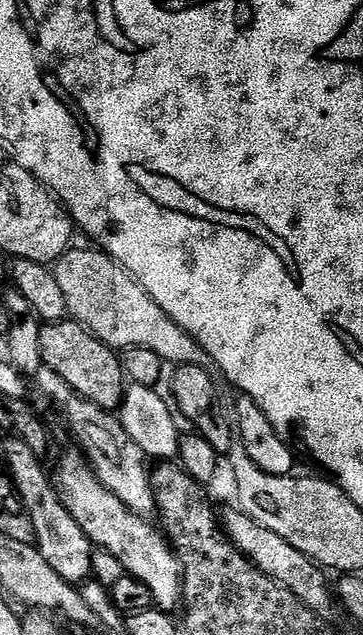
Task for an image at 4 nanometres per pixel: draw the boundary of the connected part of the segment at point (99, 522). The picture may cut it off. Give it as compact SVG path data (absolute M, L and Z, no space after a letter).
M79 451L76 452L66 453L57 462L56 472L54 468L54 483L56 485L56 493L60 496L60 501L66 506L66 510L70 510L74 522L78 522L78 526L82 526L82 530L92 540L93 545L97 549L105 548L124 567L121 569L127 575L133 576L135 580L147 586L155 607L169 614L175 613L175 608L177 611L182 604L184 572L180 568L180 560L176 557L168 537L164 535L163 531L155 523L149 522L143 516L139 516L134 510L127 508L117 496L110 494L110 490L106 490L106 486L102 486L102 482L97 478L95 472L92 471L92 466L87 459Z

